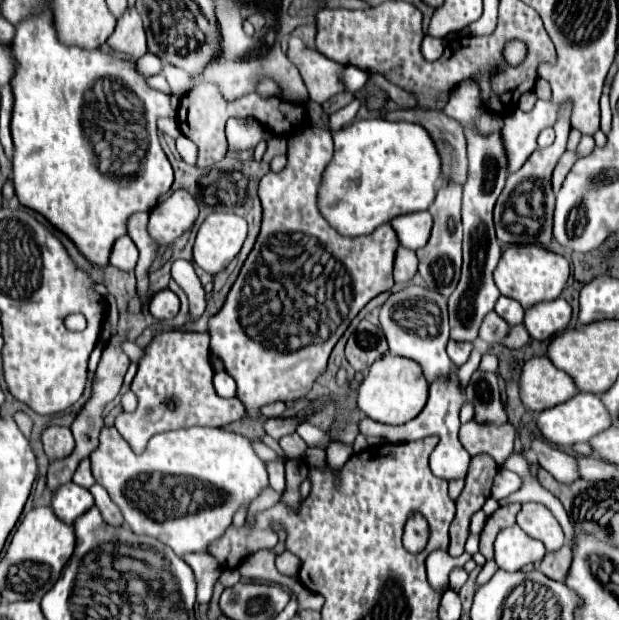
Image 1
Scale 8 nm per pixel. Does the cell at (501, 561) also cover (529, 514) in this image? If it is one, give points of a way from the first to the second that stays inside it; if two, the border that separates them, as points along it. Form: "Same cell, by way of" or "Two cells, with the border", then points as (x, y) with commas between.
Two cells, with the border (515, 524), (518, 524), (530, 537), (542, 541), (542, 543), (545, 545), (547, 553)

